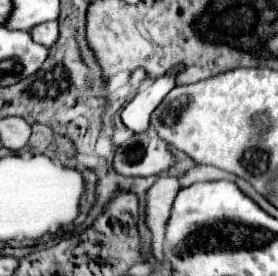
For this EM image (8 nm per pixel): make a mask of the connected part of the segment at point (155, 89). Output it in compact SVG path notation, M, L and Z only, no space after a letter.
M183 67L171 69L167 75L155 79L149 87L145 87L143 91L139 91L135 95L135 99L121 111L121 121L125 123L127 129L131 129L131 131L143 131L145 127L149 127L149 115L161 103L161 99L165 97L165 93L175 87L175 75L181 69Z

